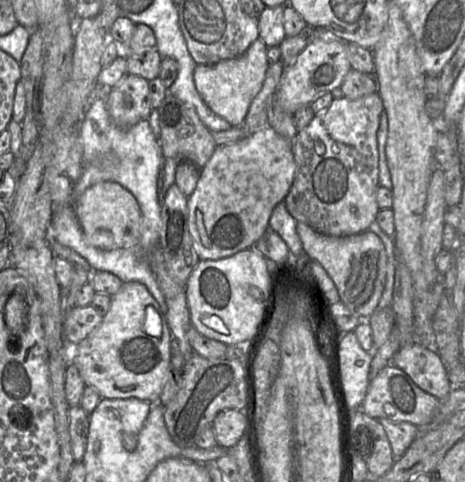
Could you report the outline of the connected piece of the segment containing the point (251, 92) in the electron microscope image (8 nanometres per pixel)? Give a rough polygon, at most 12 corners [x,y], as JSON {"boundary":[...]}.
{"boundary":[[258,38],[240,56],[197,65],[205,104],[241,126],[269,67]]}

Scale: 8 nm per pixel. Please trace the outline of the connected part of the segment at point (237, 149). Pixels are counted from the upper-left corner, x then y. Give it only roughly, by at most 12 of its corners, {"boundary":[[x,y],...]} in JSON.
{"boundary":[[292,141],[217,146],[188,197],[199,258],[254,246],[287,196]]}

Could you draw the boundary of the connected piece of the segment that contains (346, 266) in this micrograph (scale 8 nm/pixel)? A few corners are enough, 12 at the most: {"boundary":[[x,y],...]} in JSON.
{"boundary":[[300,221],[305,253],[359,318],[376,310],[387,256],[368,229],[333,237]]}

